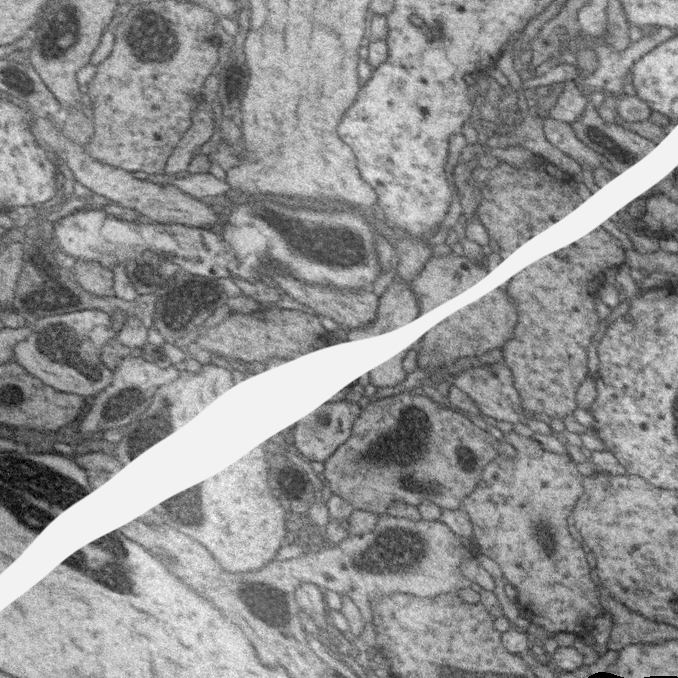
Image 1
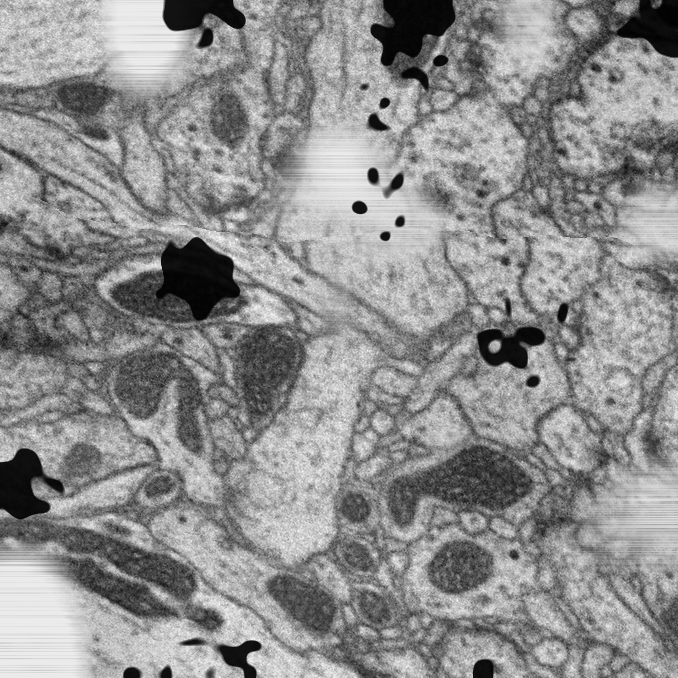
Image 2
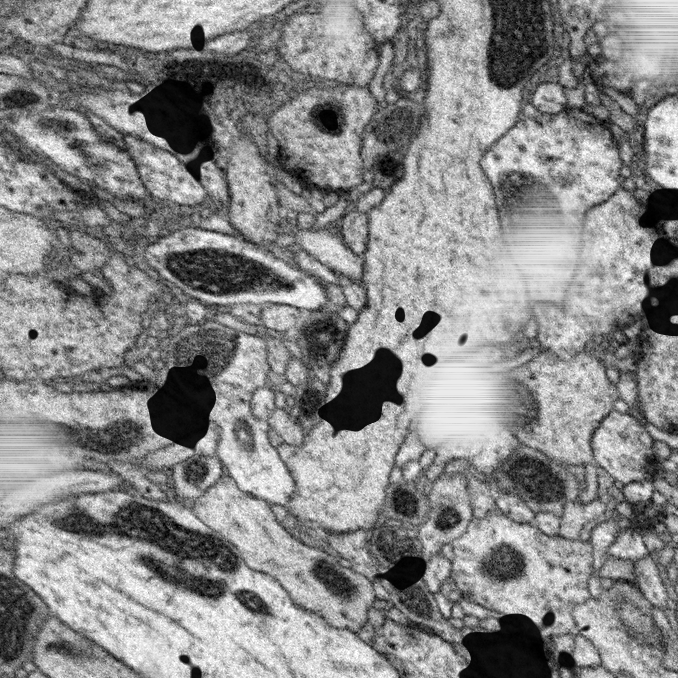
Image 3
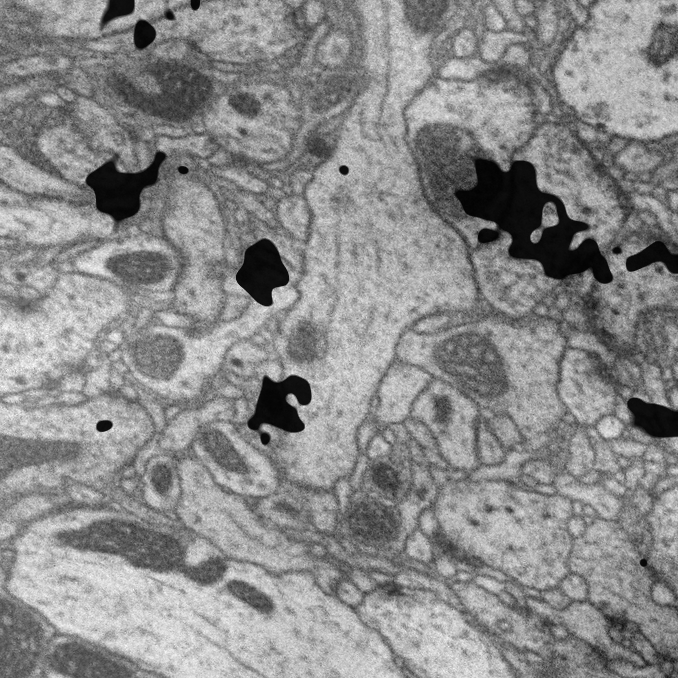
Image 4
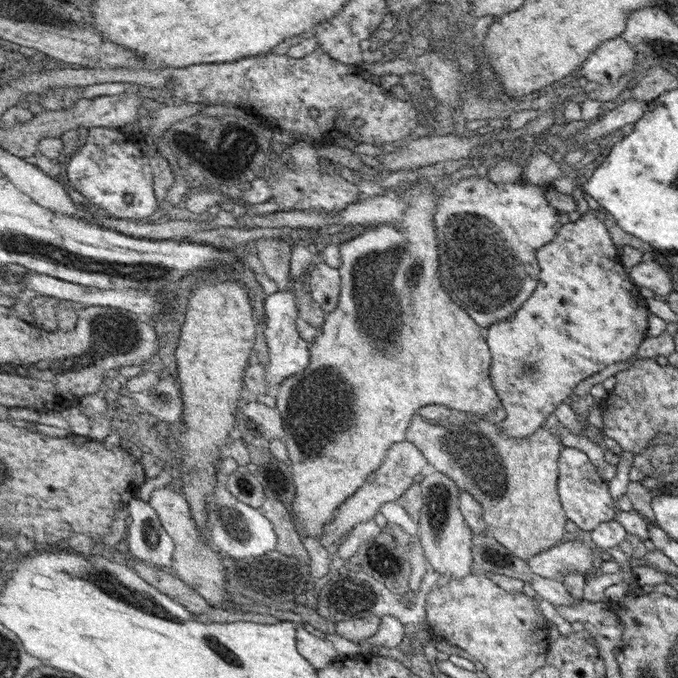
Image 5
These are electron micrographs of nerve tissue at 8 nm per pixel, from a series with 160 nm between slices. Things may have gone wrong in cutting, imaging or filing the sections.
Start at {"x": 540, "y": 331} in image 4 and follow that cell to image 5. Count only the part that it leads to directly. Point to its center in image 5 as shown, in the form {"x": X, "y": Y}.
{"x": 514, "y": 479}

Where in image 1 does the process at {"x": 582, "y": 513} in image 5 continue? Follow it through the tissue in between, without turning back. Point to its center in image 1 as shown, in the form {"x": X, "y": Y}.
{"x": 492, "y": 388}

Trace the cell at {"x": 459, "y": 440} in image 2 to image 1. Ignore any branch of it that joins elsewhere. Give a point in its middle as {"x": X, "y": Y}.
{"x": 399, "y": 309}

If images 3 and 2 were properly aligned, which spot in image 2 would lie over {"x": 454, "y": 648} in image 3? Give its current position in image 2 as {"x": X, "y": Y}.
{"x": 428, "y": 657}

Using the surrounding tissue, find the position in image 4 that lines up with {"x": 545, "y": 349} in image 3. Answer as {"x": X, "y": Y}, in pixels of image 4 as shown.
{"x": 486, "y": 298}

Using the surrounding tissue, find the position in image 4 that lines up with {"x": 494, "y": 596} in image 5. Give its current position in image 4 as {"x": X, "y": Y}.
{"x": 520, "y": 506}

